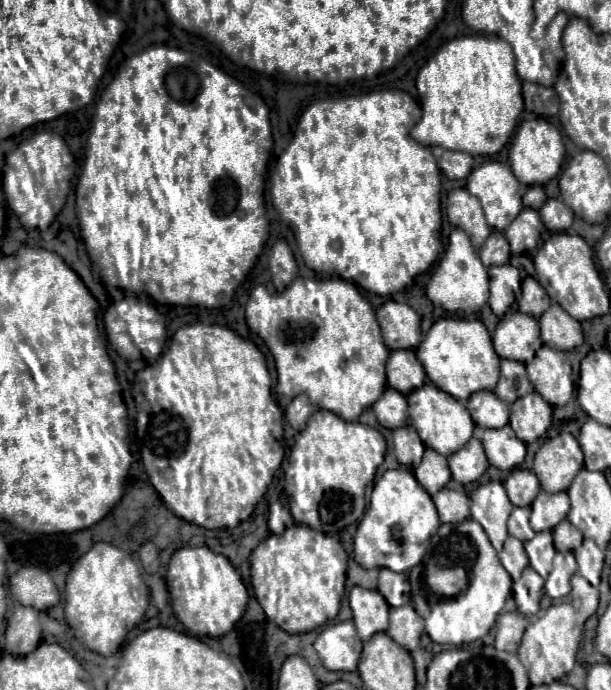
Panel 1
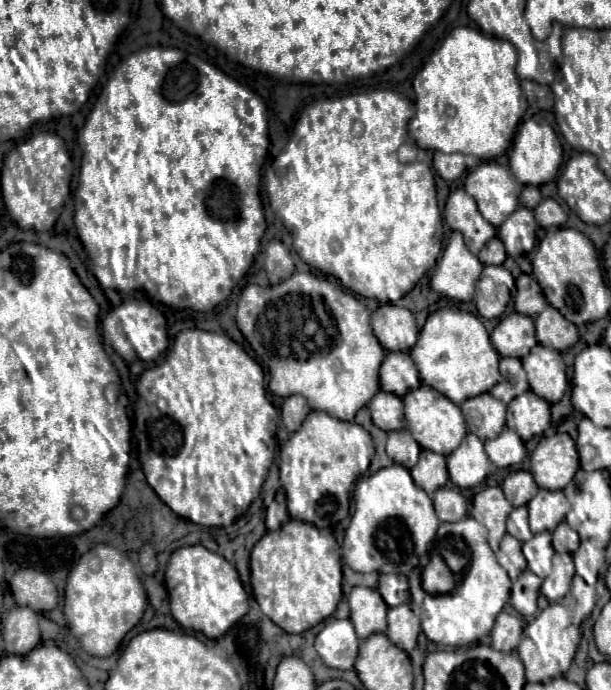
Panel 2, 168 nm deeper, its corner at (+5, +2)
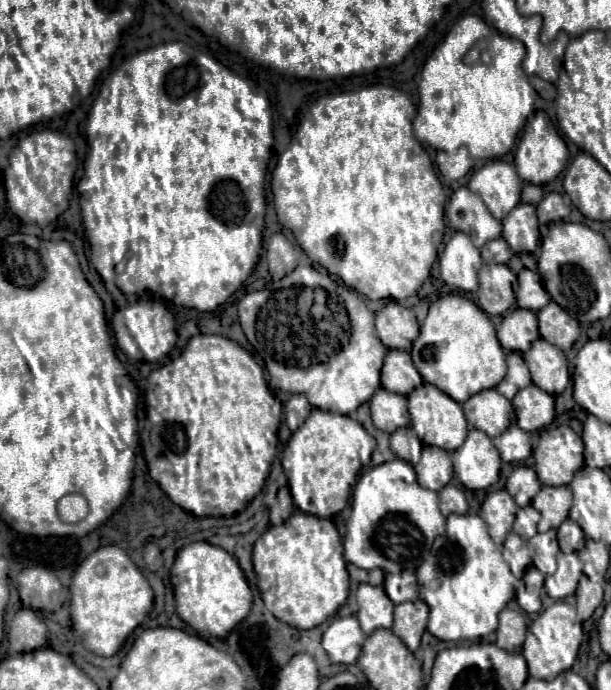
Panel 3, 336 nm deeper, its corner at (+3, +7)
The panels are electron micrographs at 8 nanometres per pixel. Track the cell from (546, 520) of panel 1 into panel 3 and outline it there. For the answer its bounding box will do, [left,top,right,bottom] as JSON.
[531,486,571,532]

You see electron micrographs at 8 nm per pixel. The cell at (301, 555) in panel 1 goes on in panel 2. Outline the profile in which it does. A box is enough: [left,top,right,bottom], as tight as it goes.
[251,519,343,633]

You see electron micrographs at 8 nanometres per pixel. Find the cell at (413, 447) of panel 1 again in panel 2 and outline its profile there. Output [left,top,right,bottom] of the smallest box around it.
[387,429,421,469]

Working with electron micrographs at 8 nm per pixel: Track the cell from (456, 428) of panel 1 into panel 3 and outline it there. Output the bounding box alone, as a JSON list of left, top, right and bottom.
[407,384,469,452]

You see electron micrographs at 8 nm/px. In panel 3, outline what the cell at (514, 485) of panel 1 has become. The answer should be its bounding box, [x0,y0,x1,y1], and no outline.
[505,466,541,506]

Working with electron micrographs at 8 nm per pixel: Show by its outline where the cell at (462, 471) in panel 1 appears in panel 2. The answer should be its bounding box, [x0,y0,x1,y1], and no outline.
[447,433,491,489]

